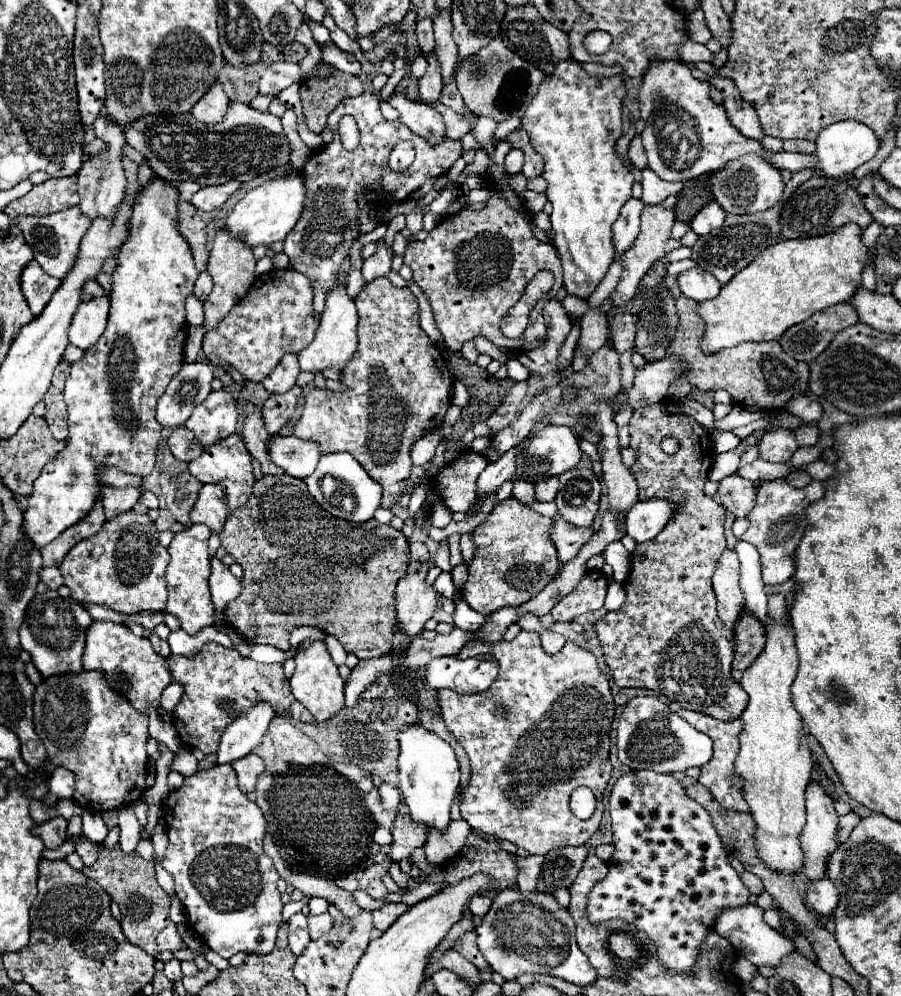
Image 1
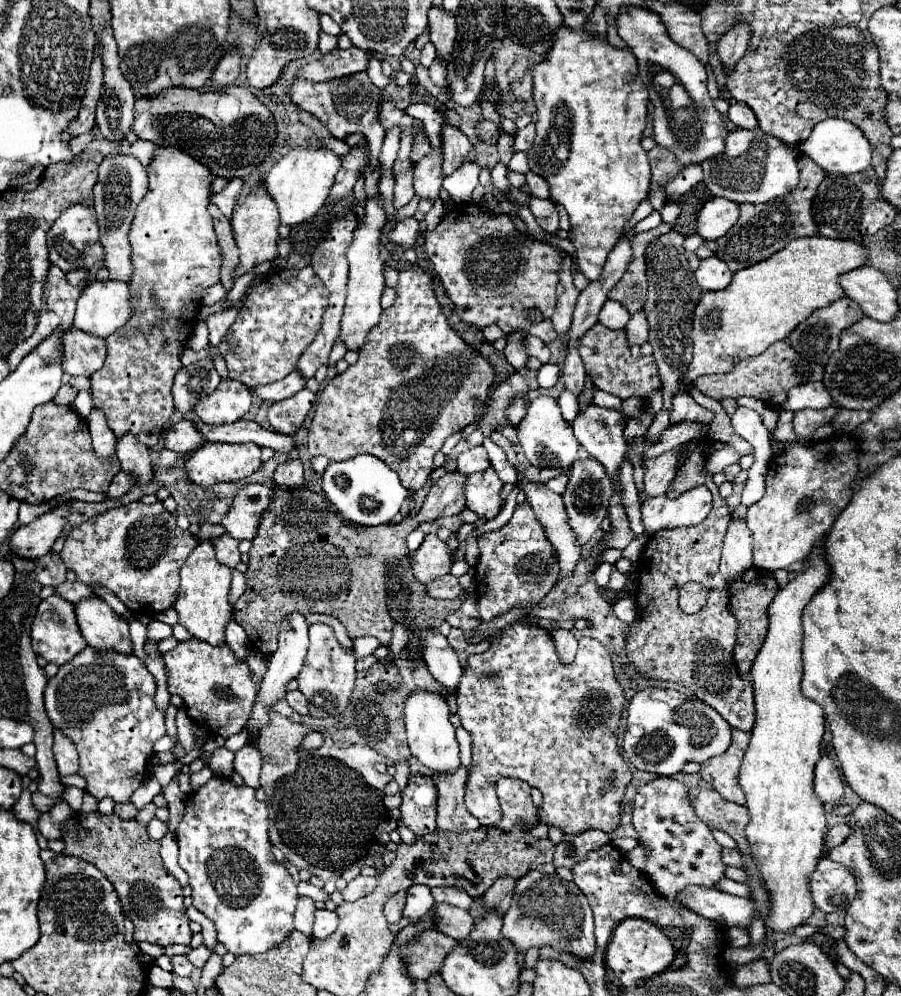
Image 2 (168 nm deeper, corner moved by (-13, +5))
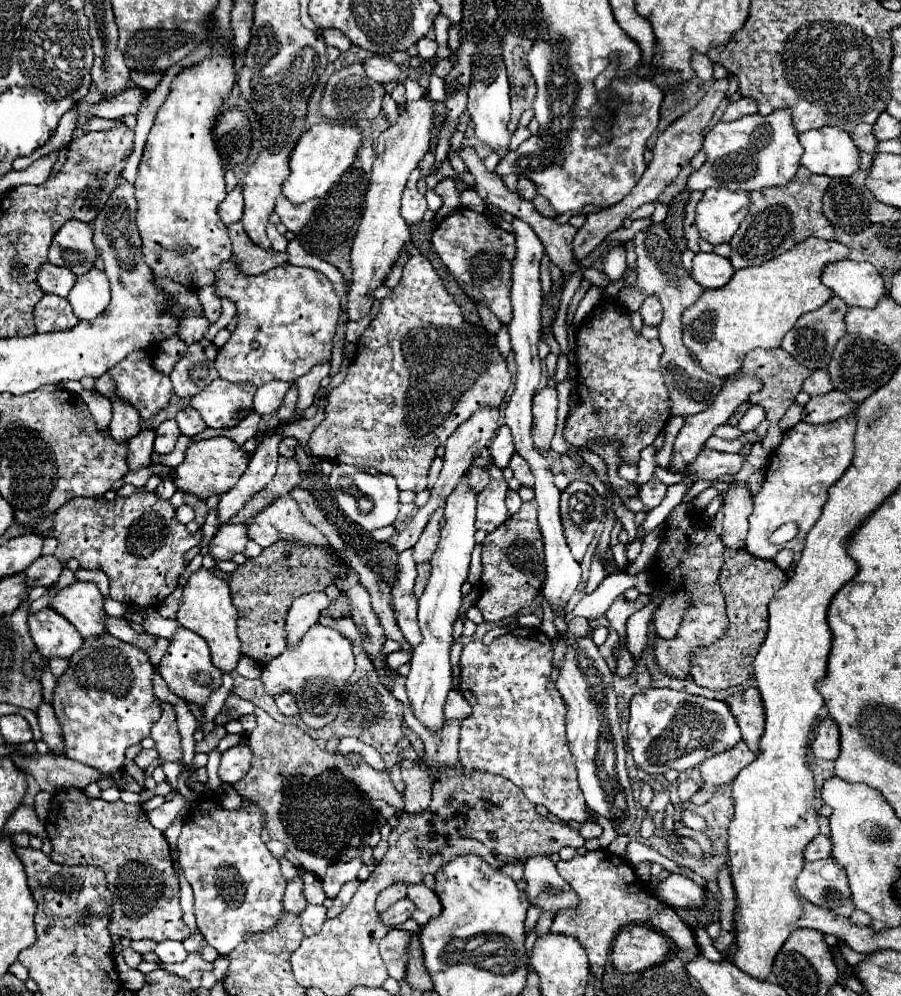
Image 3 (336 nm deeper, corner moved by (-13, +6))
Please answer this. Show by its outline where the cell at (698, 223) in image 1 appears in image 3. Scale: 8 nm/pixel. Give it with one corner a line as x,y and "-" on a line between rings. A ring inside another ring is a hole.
707,189
697,205
695,225
701,239
721,245
729,243
749,213
747,191

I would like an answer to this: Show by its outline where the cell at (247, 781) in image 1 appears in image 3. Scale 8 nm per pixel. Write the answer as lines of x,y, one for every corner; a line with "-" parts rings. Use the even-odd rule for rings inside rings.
239,743
231,749
227,749
223,755
221,755
221,765
219,765
219,779
223,783
237,783
239,779
243,779
251,767
251,749
245,745
245,743

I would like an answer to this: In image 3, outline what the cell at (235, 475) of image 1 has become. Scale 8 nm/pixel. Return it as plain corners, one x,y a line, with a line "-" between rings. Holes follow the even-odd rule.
211,437
211,439
201,439
201,441
191,441
189,447
185,449
185,461
179,465
179,471
175,467
173,471
173,481
177,489
191,493
199,499
207,499
209,495
223,495
227,489
239,481
239,477
245,473
249,463
247,451
231,441
229,437

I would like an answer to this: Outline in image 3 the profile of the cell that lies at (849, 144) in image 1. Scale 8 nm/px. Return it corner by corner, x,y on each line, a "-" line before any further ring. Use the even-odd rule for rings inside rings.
811,129
801,133
799,139
805,149
801,165
811,173
827,177
851,177
859,169
859,149
851,141
849,133
843,133
843,129

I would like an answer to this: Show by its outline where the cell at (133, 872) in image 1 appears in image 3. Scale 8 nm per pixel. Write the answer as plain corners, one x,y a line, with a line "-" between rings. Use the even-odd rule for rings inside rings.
71,787
71,789
57,789
57,791
53,793
53,799
51,799
51,811
49,811
49,817
47,817
47,821
45,821
45,831
47,831
47,837
49,837
51,845
53,845
53,851
51,851
51,861
53,861
53,863
61,863
61,865
83,865
83,863
87,863
87,865
95,865
95,867
99,867
99,869
105,871
105,875
107,875
107,887
109,887
109,891
113,893
113,909
111,909
111,913
109,913
109,927
107,927
107,929
113,933
113,937
153,939
153,941
165,941
165,939
183,941
183,939
189,937
191,931
189,931
189,927
183,923
183,917
181,917
181,907
179,907
179,881
177,881
177,873
175,873
173,863
171,863
169,843
167,843
165,835
149,823
145,811
143,811
139,805
127,805
127,803
123,803
123,801
107,803
107,801
103,801
103,799
89,799
81,789
75,789
75,787
-
55,819
61,819
61,825
59,825
59,827
55,825

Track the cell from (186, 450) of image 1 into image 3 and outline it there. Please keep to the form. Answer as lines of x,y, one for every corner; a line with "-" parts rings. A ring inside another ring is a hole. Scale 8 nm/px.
169,419
165,423
161,423
157,427
157,437
155,437
155,445
153,445
153,451
159,453
159,455
165,455
165,453
171,453
175,443
177,443
177,437
181,435
175,419

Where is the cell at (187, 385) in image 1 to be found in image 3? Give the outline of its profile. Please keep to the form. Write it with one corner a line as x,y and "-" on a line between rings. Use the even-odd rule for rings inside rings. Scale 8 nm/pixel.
193,343
187,347
187,353
177,361
169,377
179,397
193,397
195,393
203,391
213,379
217,379
219,373
213,361
205,357
203,345

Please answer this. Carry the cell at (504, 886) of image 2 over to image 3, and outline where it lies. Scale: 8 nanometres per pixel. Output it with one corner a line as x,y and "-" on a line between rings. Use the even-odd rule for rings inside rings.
507,863
501,867
501,871
511,875
515,879
515,883
519,885
519,889
525,889
525,877
523,877
523,865
521,863

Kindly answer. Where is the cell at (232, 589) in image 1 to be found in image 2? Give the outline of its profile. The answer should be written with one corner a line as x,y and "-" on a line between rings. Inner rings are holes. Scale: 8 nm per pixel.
223,534
219,538
211,538
211,542
215,546
215,556
221,564
225,564
229,568
235,568
241,562
241,552
237,548
239,540
231,538
229,534

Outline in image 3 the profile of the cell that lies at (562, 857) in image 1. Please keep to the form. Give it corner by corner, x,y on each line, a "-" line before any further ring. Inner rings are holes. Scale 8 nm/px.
587,821
587,823
581,823
579,833
583,835
583,839
595,839
595,837
599,837
603,833
603,829
601,829
601,825
597,825
593,821

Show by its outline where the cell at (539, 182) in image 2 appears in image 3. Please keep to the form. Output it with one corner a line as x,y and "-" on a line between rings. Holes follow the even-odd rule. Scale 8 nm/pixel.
519,177
519,183
517,183
517,193
519,193
523,199
531,201
531,199
537,195
537,189
535,189
535,185
533,185
531,181
527,181
527,177

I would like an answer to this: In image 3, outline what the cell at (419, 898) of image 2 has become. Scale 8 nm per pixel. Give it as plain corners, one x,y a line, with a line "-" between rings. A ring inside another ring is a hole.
401,899
399,903
395,903
391,909
379,913
379,919
385,923
385,925
391,925
391,927
397,927
401,923
405,923
411,913
415,911
415,905
409,901
409,899

